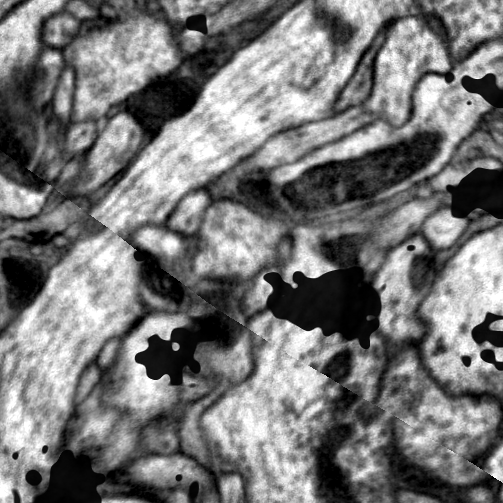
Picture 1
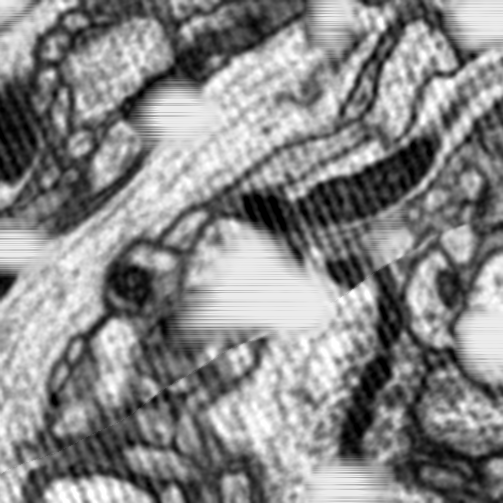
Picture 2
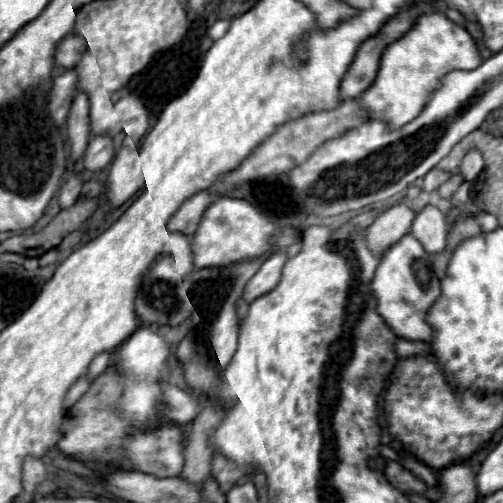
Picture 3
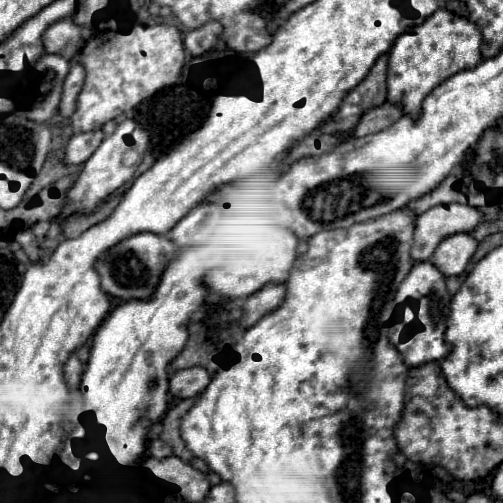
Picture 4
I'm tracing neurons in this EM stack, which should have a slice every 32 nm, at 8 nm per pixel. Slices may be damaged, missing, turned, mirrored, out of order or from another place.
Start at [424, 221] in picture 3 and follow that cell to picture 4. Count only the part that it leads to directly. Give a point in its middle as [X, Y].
[453, 254]

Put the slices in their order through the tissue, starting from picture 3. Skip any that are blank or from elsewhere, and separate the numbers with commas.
3, 2, 1, 4

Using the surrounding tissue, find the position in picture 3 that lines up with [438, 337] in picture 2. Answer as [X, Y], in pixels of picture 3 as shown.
[411, 325]

